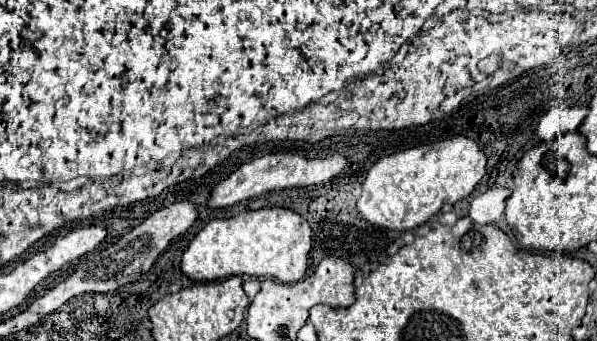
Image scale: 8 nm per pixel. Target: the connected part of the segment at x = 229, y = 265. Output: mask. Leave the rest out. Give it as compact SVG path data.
M287 208L249 210L233 218L211 220L187 246L181 270L193 280L221 280L229 276L277 278L279 282L299 282L307 270L311 250L311 228L297 212Z

